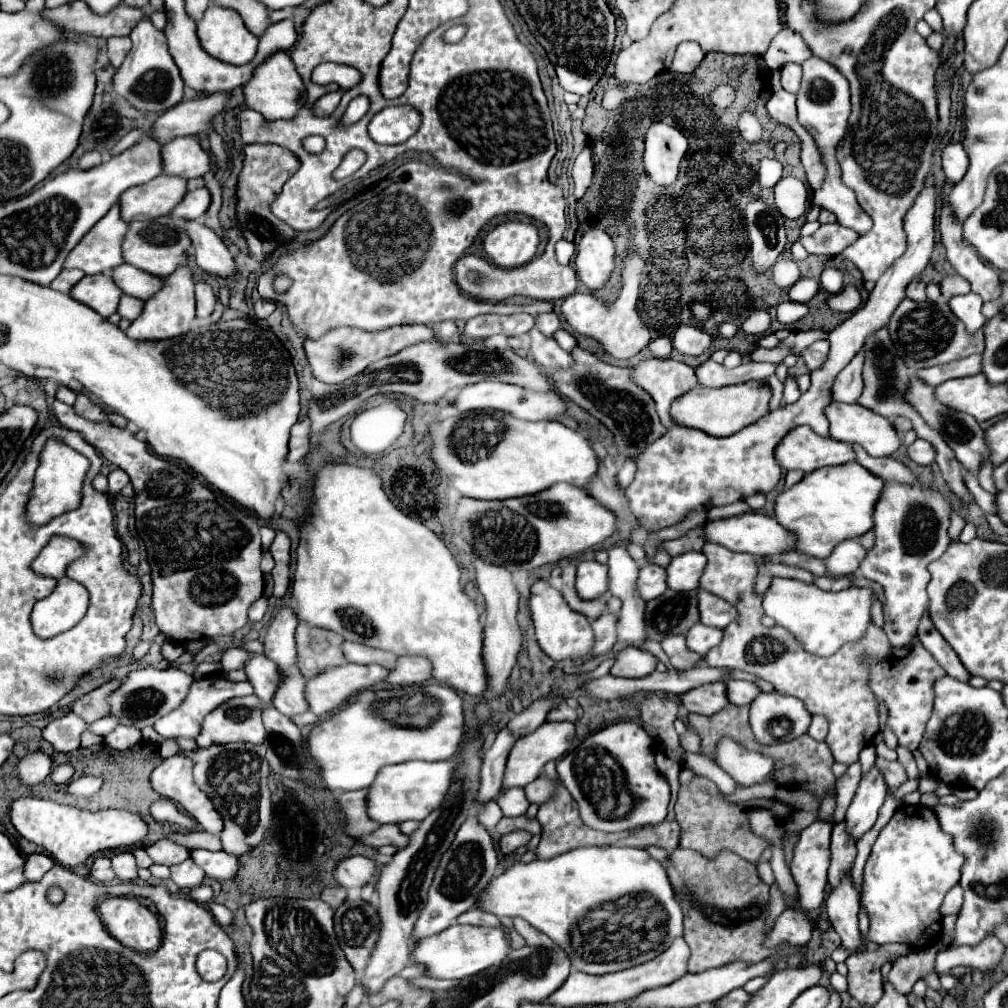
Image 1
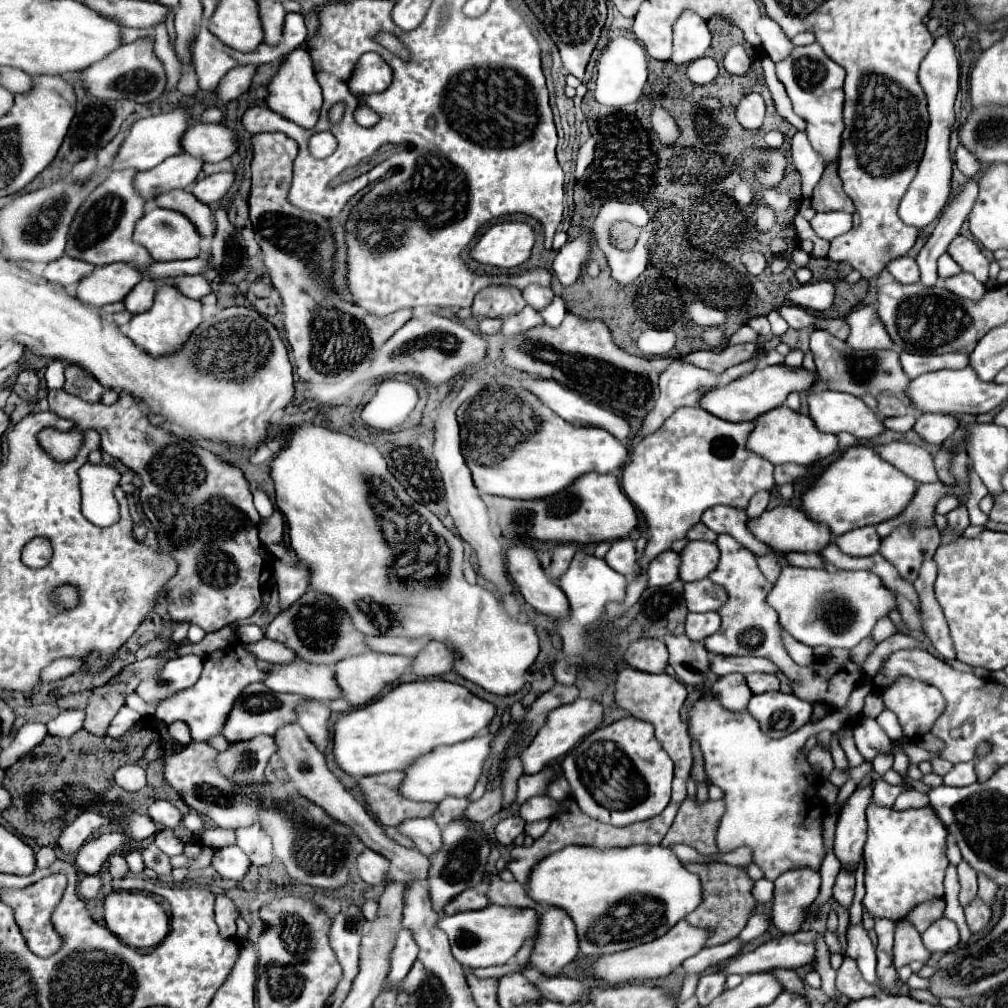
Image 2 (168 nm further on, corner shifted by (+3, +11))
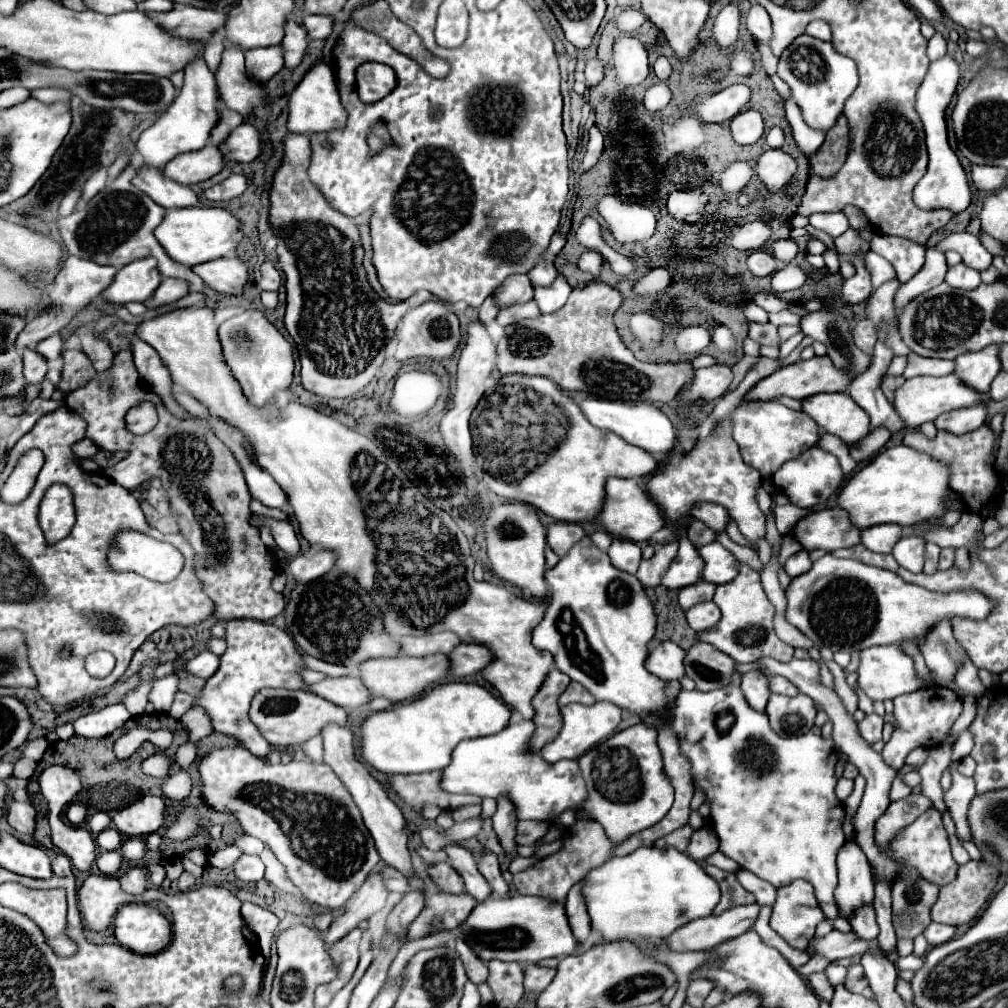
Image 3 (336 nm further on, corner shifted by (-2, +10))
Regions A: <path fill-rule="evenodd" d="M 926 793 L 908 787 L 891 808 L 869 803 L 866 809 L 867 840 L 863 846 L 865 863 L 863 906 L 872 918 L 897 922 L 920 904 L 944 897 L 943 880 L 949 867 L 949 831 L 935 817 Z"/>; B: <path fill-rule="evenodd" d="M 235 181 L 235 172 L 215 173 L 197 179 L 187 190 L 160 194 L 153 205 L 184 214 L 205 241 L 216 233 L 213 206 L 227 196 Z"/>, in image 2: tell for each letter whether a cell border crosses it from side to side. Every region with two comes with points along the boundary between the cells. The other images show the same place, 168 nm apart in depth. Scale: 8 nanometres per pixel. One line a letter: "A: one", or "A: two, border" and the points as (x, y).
A: two, border (929, 805), (903, 809), (891, 807)
B: two, border (186, 190), (200, 201), (212, 206)

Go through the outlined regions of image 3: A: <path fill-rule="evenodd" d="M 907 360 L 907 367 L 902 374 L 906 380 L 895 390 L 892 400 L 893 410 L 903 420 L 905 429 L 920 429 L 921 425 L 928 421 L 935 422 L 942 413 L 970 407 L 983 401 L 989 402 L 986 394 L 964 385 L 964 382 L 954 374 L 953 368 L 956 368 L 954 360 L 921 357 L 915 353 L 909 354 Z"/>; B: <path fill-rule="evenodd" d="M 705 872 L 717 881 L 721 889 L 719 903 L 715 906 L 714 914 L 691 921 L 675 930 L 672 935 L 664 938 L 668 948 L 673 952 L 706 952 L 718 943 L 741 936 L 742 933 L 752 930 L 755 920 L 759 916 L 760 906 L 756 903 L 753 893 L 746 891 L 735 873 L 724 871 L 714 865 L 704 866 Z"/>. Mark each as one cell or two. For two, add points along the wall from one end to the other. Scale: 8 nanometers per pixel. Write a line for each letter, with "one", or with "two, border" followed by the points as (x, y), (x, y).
A: two, border (953, 373), (949, 372), (940, 376), (917, 375), (906, 379)
B: two, border (755, 902), (731, 906), (714, 914)

